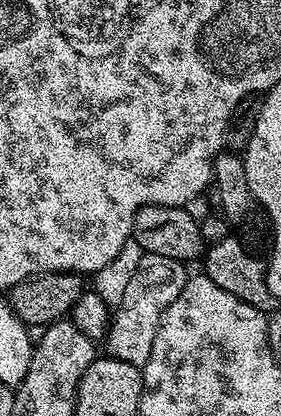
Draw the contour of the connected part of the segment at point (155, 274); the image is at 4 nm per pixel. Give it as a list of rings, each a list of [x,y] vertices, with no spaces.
[[[141,253],[140,263],[130,279],[130,284],[122,296],[122,304],[114,308],[106,335],[108,342],[107,357],[126,360],[126,364],[134,364],[143,368],[150,360],[150,348],[154,348],[154,336],[158,336],[158,328],[166,308],[178,300],[178,292],[182,292],[190,274],[185,263],[170,260],[170,256],[154,256]]]

